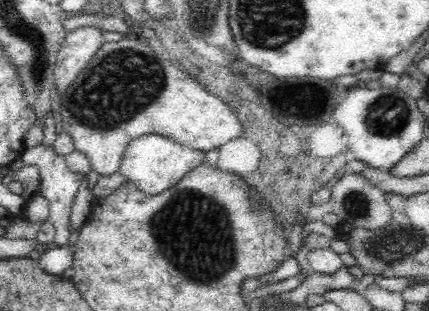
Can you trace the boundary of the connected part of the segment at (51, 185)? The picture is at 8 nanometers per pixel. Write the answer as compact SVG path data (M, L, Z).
M44 137L40 145L31 150L25 150L22 159L26 165L33 165L38 168L39 186L37 194L48 200L51 211L48 219L55 224L55 230L57 230L55 243L62 246L72 242L73 239L69 234L71 205L73 205L73 199L75 199L81 185L86 184L85 177L69 170L65 156L57 154L53 146L47 146L47 143L44 143Z

